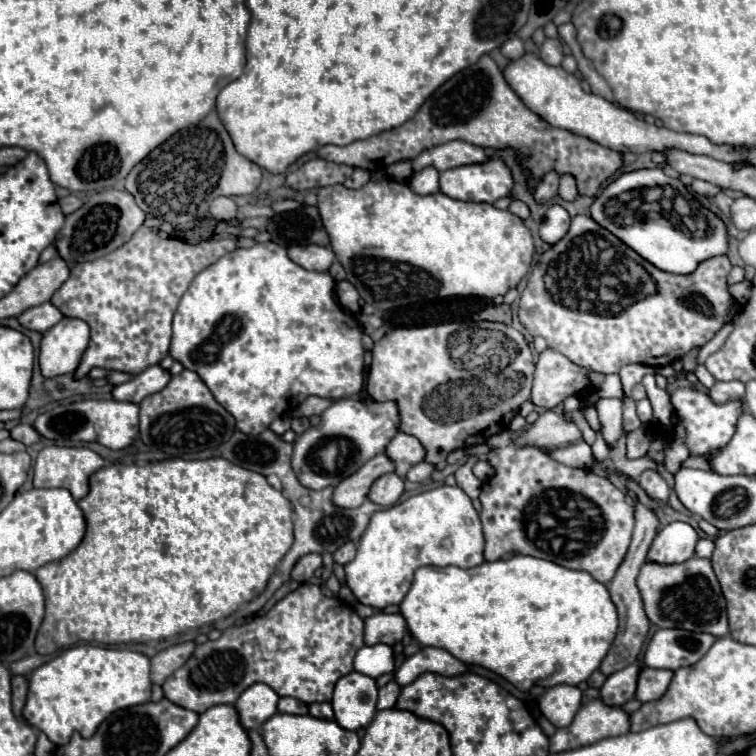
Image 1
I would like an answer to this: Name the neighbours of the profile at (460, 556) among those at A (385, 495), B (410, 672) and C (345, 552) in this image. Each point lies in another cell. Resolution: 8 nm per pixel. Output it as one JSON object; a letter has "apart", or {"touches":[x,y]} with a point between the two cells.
{"A":{"touches":[392,505]},"B":"apart","C":{"touches":[354,556]}}

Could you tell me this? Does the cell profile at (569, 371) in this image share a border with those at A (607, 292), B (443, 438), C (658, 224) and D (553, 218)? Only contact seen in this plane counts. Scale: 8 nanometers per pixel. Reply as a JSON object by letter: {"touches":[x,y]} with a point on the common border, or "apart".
{"A":{"touches":[574,362]},"B":{"touches":[533,378]},"C":"apart","D":"apart"}

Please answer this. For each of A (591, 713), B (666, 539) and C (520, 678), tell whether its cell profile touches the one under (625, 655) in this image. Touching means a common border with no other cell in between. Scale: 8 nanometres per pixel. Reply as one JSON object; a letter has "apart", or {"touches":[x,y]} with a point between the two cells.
{"A":"apart","B":{"touches":[651,543]},"C":{"touches":[618,623]}}

